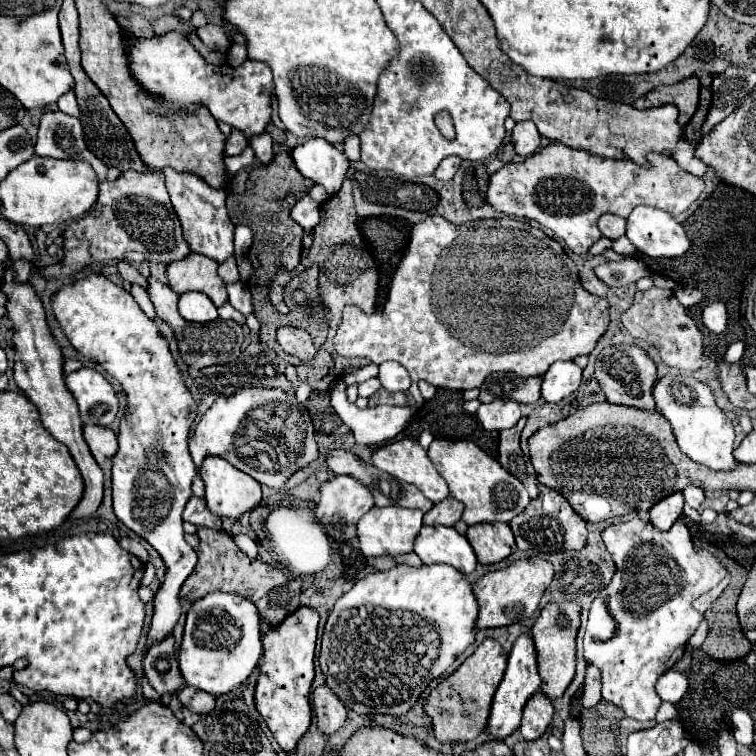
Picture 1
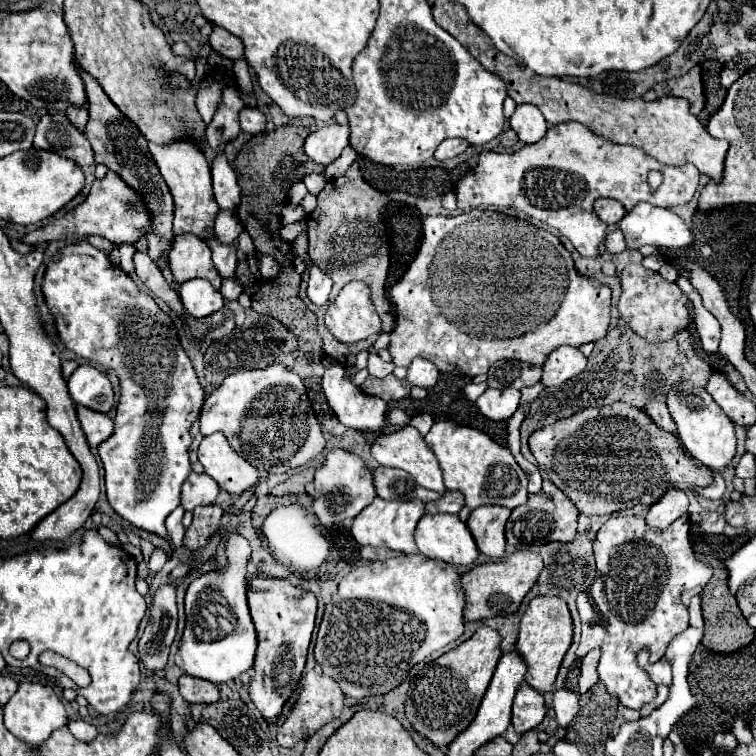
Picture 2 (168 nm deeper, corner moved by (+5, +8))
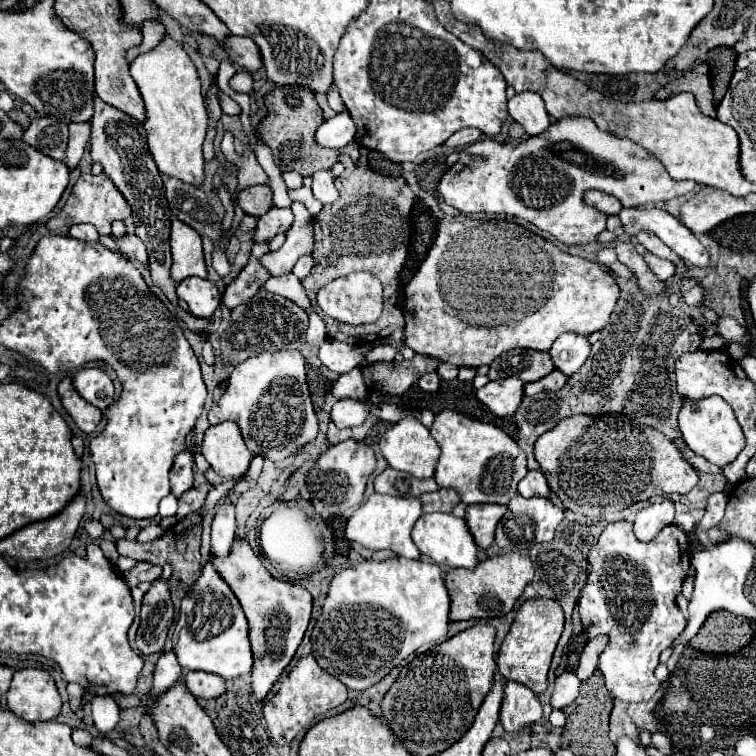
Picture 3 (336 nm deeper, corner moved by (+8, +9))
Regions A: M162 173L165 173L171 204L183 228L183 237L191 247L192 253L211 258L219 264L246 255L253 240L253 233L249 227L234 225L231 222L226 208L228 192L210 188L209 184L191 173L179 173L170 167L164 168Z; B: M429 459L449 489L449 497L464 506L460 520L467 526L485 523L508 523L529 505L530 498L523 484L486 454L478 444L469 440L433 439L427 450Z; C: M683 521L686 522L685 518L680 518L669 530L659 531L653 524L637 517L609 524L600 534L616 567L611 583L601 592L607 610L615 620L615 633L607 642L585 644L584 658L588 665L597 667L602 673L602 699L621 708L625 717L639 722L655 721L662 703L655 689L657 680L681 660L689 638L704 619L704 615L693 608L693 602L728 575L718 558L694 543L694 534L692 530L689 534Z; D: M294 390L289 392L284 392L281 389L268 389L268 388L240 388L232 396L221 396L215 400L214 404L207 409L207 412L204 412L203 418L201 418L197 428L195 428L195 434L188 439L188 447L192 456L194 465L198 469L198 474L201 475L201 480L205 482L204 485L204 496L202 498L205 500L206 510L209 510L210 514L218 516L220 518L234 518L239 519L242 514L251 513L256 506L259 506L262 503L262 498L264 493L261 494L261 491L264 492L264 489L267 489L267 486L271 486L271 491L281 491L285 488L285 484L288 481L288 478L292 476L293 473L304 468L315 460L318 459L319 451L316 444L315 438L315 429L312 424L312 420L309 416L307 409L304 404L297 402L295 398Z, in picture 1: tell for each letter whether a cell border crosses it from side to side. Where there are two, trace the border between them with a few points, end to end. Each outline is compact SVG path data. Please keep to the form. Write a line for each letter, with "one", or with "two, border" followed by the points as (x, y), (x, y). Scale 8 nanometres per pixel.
A: two, border (236, 225), (233, 235), (234, 256)
B: one
C: one
D: two, border (200, 469), (202, 463), (209, 456), (217, 455), (250, 475), (263, 489)

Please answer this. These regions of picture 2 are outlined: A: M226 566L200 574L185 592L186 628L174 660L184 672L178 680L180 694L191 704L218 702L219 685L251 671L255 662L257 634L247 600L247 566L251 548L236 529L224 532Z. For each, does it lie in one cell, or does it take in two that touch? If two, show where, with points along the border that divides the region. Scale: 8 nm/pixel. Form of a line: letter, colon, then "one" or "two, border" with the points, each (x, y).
A: two, border (183, 674), (186, 673), (208, 679), (218, 685)

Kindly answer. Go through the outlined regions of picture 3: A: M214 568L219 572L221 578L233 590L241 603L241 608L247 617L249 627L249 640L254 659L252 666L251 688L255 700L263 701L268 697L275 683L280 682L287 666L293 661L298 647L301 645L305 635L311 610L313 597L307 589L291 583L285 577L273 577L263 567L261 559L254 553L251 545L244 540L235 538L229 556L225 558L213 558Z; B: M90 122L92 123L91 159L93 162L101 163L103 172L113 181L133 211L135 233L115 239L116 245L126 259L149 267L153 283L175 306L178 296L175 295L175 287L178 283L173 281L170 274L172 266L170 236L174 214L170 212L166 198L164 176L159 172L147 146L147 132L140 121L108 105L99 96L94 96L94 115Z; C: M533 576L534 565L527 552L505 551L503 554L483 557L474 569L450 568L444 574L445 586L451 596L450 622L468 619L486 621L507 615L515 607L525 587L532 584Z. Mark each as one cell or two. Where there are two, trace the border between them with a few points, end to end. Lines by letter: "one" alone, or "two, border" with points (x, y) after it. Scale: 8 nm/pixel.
A: one
B: two, border (134, 233), (146, 248), (148, 265)
C: one

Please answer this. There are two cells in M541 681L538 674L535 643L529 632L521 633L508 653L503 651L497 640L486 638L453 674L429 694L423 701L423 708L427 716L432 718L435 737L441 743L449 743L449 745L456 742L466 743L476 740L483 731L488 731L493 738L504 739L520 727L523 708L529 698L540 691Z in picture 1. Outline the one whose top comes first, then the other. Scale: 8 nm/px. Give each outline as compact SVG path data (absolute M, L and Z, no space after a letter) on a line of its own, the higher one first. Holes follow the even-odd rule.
M521 633L508 652L507 666L503 678L492 700L491 712L486 731L496 739L513 734L522 722L523 708L529 698L540 691L541 678L538 674L535 643L530 633Z
M486 638L471 656L467 657L446 680L437 686L423 701L424 712L432 718L435 737L441 743L476 740L486 731L492 700L503 678L508 653L503 651L497 640Z

